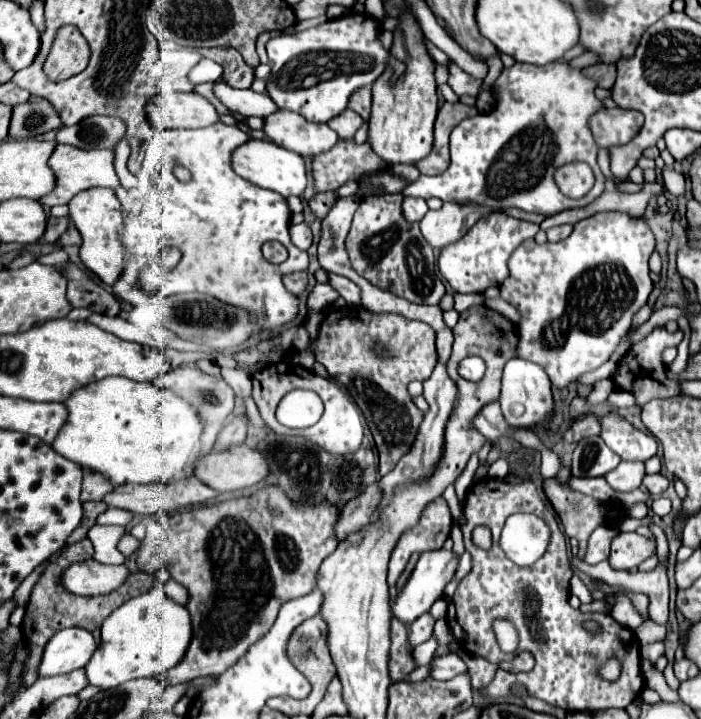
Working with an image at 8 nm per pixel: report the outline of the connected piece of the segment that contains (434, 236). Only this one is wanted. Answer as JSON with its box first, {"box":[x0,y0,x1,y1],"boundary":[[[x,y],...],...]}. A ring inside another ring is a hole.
{"box":[419,203,479,251],"boundary":[[[443,203],[439,211],[429,211],[419,227],[427,243],[439,251],[459,241],[477,221],[479,211],[471,211],[471,207],[455,207],[453,203]]]}

